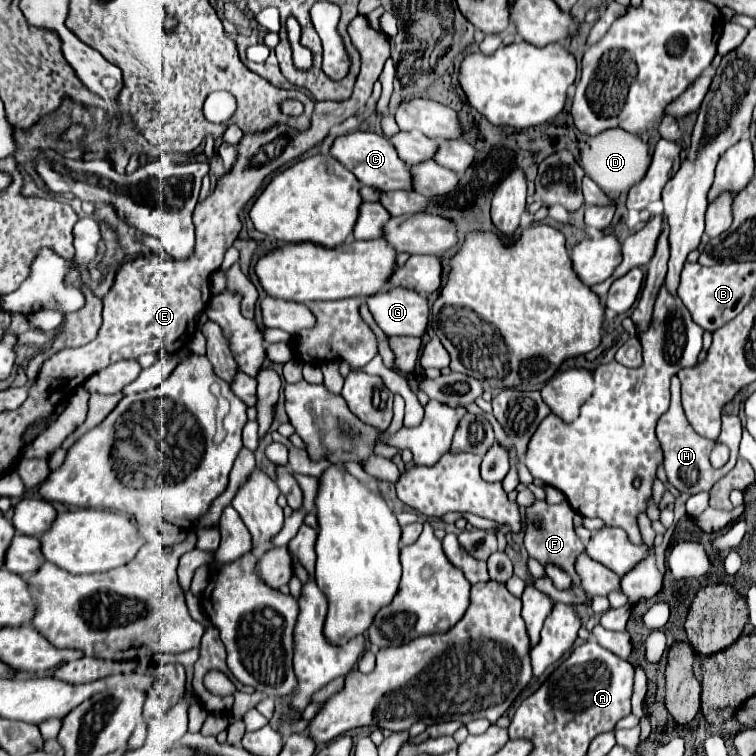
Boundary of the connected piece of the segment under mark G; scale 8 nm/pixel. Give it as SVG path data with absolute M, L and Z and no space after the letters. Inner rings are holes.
M393 287L381 295L367 299L369 311L373 313L377 325L391 335L411 335L423 337L429 325L429 301L417 291L405 287Z

